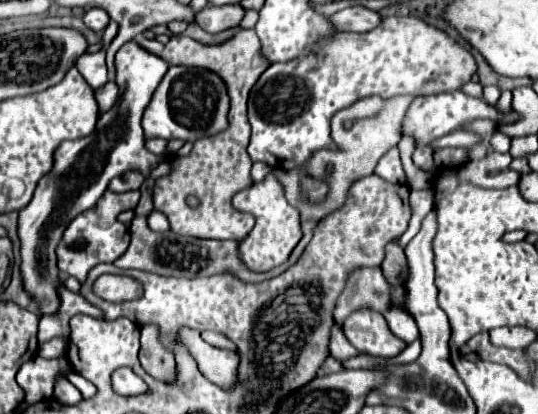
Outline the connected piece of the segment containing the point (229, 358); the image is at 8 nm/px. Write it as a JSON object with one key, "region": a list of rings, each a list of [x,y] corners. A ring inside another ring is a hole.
{"region":[[[180,329],[180,341],[184,341],[184,347],[208,381],[220,385],[220,389],[230,389],[232,383],[238,381],[240,357],[236,351],[218,349],[204,343],[194,329]]]}

